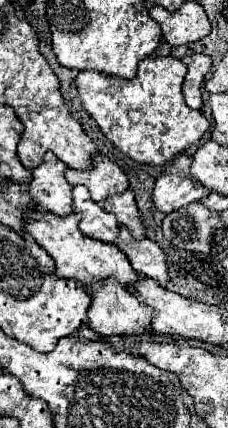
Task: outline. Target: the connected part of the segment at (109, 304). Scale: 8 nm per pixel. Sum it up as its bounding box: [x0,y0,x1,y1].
[88,278,152,336]

